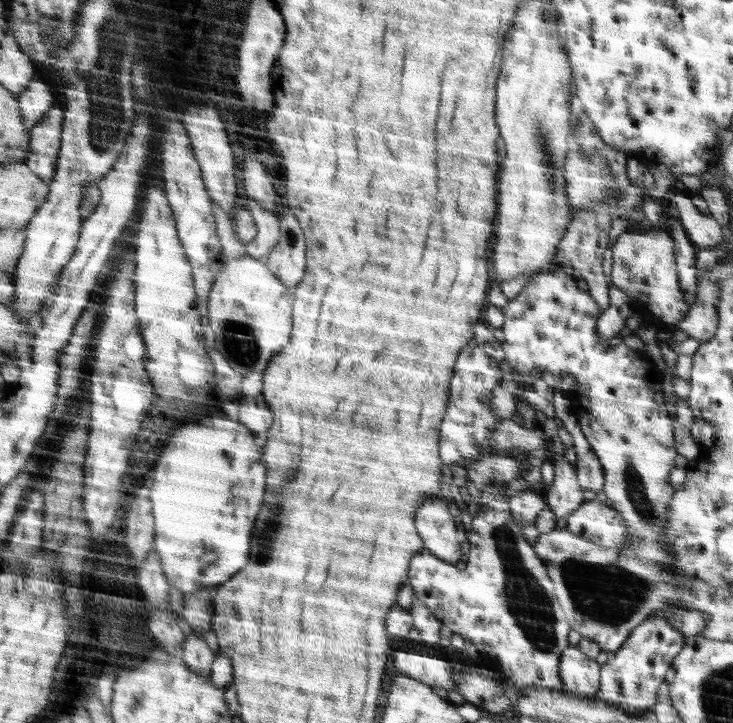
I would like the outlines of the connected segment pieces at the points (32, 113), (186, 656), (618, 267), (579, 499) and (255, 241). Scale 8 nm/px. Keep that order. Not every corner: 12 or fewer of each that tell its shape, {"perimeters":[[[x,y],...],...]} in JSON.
{"perimeters":[[[43,78],[18,94],[23,123],[38,126],[54,106]],[[193,633],[182,645],[182,659],[191,672],[211,676],[219,657]],[[626,230],[610,284],[636,309],[688,316],[668,234]],[[551,454],[555,478],[544,490],[545,505],[566,526],[586,500],[576,470]],[[247,198],[257,235],[243,244],[264,261],[280,238],[278,214]]]}

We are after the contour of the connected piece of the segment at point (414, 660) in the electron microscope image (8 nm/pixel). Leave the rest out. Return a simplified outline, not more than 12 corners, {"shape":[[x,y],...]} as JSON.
{"shape":[[398,649],[393,669],[398,674],[455,688],[452,663],[440,657]]}

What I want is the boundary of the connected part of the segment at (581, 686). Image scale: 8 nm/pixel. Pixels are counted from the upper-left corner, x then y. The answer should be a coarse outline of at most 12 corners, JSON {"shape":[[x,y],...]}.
{"shape":[[577,645],[563,650],[564,694],[597,694],[600,666]]}

